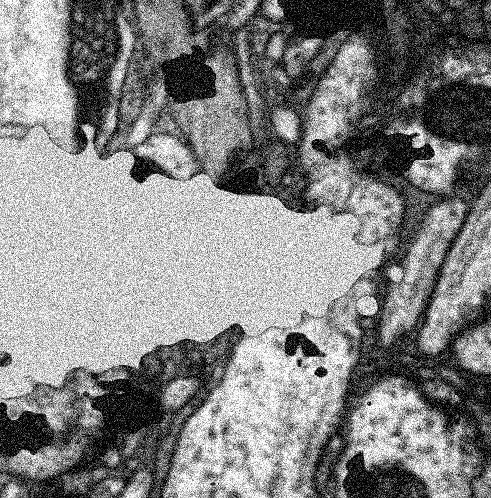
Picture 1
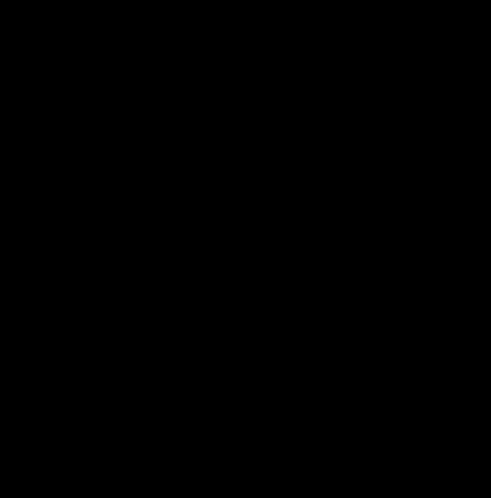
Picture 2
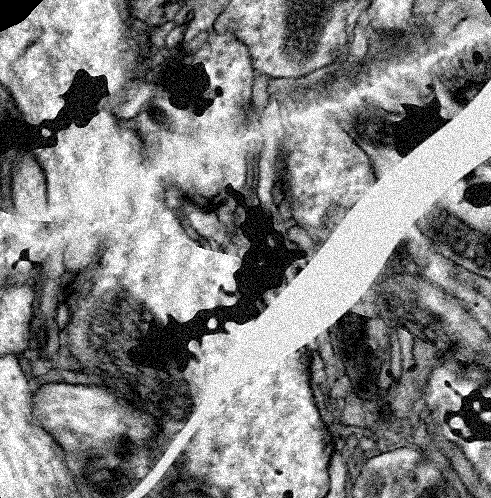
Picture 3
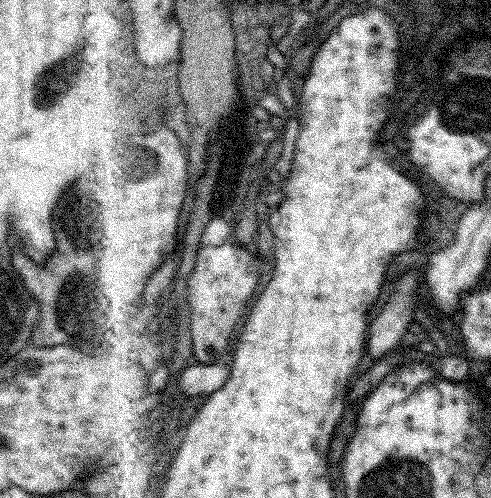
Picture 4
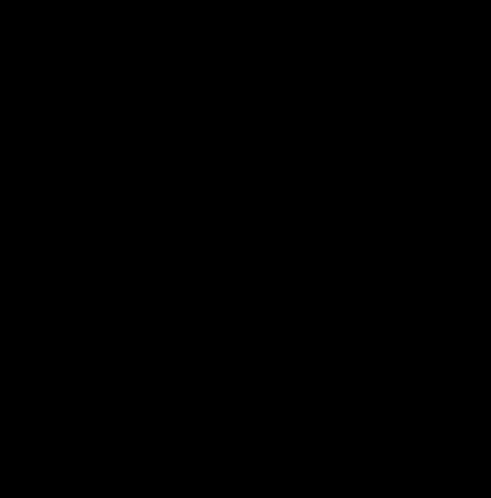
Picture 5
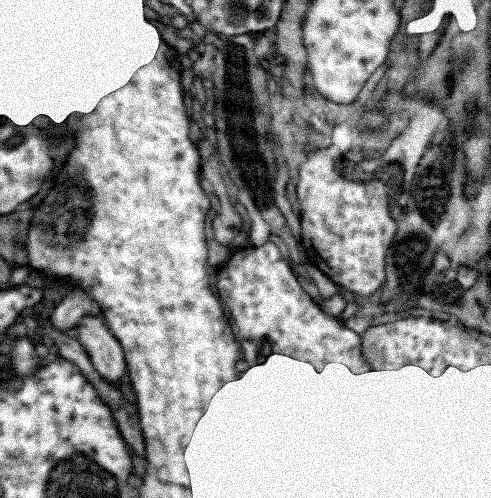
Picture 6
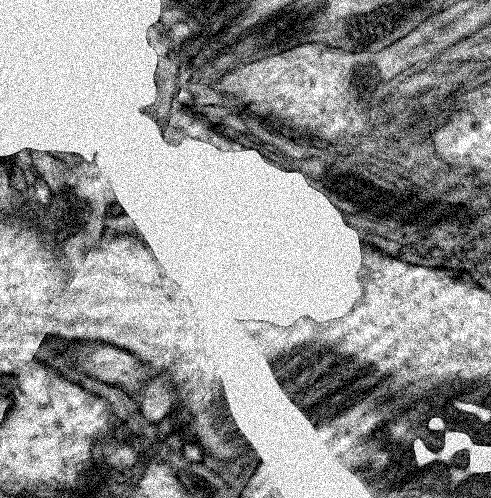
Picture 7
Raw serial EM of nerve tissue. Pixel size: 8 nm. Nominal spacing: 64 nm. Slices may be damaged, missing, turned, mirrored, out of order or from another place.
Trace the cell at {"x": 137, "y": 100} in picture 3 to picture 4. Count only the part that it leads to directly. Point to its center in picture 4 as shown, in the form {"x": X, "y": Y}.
{"x": 196, "y": 380}

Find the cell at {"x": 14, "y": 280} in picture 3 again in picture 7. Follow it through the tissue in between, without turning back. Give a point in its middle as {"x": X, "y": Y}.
{"x": 117, "y": 455}

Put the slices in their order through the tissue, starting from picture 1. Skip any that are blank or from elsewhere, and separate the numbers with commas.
1, 4, 6, 7, 3

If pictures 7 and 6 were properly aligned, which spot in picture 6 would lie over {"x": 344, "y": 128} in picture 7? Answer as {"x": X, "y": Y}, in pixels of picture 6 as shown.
{"x": 314, "y": 183}

